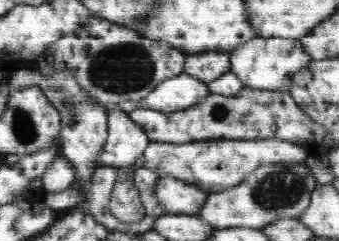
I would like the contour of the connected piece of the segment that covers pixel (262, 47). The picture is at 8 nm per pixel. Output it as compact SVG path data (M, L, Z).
M253 37L247 43L237 46L228 52L230 57L230 71L254 90L269 90L287 92L302 78L303 71L308 69L311 55L297 38L283 37Z

